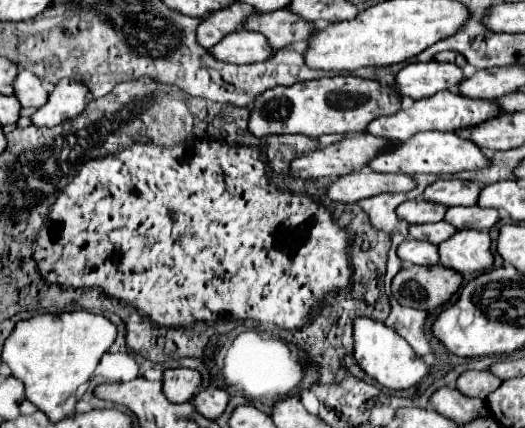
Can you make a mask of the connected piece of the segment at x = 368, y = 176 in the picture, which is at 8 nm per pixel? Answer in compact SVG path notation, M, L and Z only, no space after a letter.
M356 171L352 175L344 175L336 179L330 189L328 197L340 203L358 203L362 199L380 195L380 193L404 193L416 187L414 177L400 175L400 173L376 173L376 171Z

